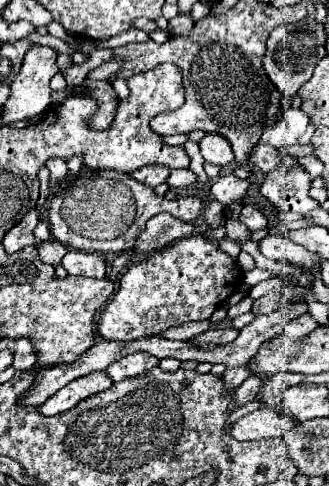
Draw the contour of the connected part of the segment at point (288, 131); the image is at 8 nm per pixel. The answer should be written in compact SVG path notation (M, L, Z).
M288 108L272 128L266 128L262 132L260 142L270 144L274 148L294 146L298 144L298 138L306 132L308 122L308 116L300 108Z

